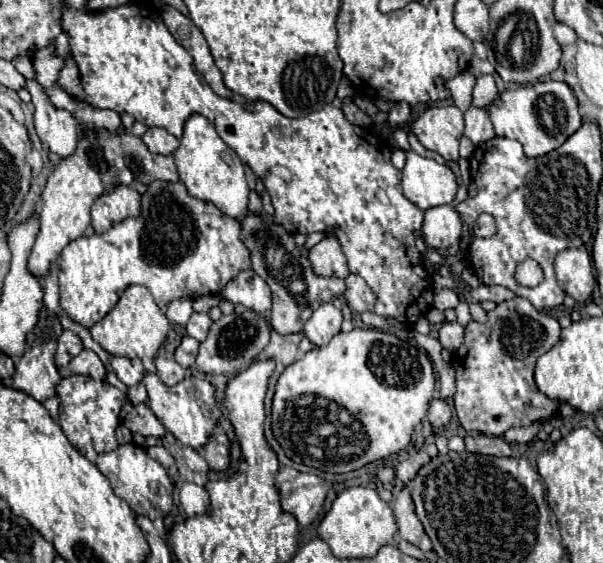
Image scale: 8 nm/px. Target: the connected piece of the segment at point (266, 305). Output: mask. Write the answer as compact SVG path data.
M251 268L239 272L239 276L225 286L221 298L233 304L243 304L245 308L251 308L259 314L271 312L271 290Z

